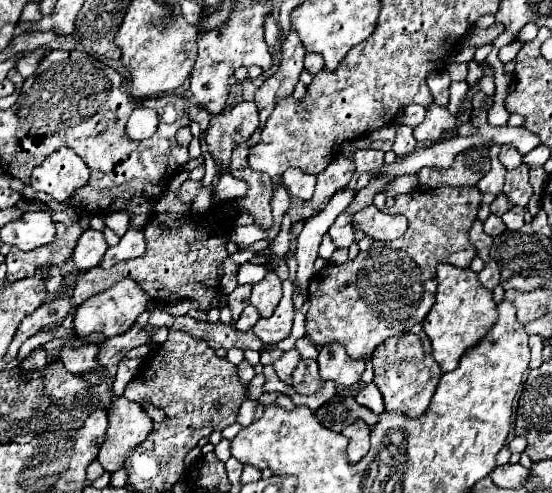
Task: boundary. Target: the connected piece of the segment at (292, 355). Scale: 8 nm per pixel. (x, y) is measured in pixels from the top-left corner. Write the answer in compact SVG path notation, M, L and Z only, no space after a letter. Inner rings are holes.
M296 350L284 352L282 358L278 358L278 360L272 364L274 370L276 370L276 374L278 374L278 378L280 378L280 380L288 380L288 378L292 376L298 360L300 360L300 354L298 354Z

